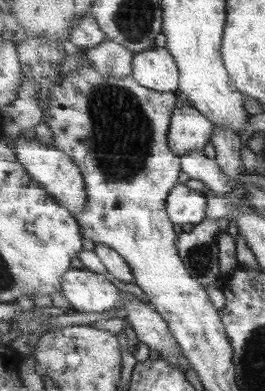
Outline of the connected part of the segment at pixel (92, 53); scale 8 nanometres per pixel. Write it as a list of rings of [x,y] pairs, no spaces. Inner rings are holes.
[[[107,38],[104,43],[98,45],[98,47],[93,47],[88,49],[86,54],[83,54],[93,67],[103,76],[104,79],[108,80],[110,77],[114,76],[117,78],[131,78],[133,74],[133,58],[135,52],[130,51],[130,49],[114,42],[111,38]]]

